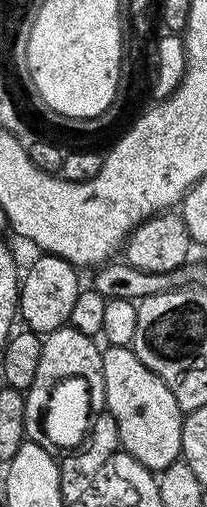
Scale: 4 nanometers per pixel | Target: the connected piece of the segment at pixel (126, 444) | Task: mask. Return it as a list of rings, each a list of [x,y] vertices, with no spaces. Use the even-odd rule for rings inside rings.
[[[105,347],[101,351],[102,378],[104,379],[104,403],[106,410],[118,422],[118,434],[120,435],[120,447],[142,466],[146,466],[154,474],[165,472],[171,465],[181,459],[182,452],[182,428],[185,413],[181,412],[174,394],[162,382],[162,378],[156,372],[151,372],[143,362],[133,354],[131,347],[113,348]]]

